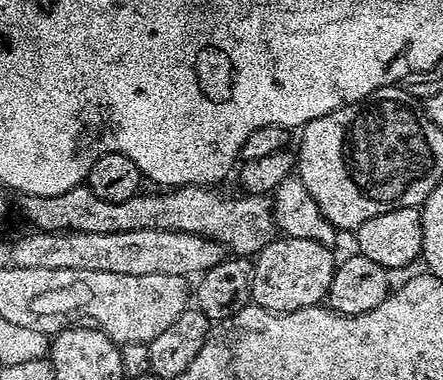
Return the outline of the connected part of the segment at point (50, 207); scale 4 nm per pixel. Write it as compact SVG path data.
M83 184L80 186L73 186L68 192L57 194L51 198L35 198L33 196L26 196L21 199L22 206L28 217L35 222L35 227L38 230L79 230L80 232L124 232L125 230L139 230L140 228L150 228L152 230L179 230L180 232L188 232L189 234L199 234L205 238L214 238L221 242L225 247L230 249L230 246L235 255L238 256L256 256L260 251L267 246L268 243L273 242L276 237L276 223L274 220L274 212L272 209L272 202L269 197L263 195L252 195L243 193L242 198L237 198L234 194L221 194L218 188L211 188L209 185L204 186L180 186L171 189L169 192L158 192L162 194L146 194L147 192L139 192L134 197L124 200L123 202L109 202L108 200L100 200L100 196L96 196L90 191L89 186Z

